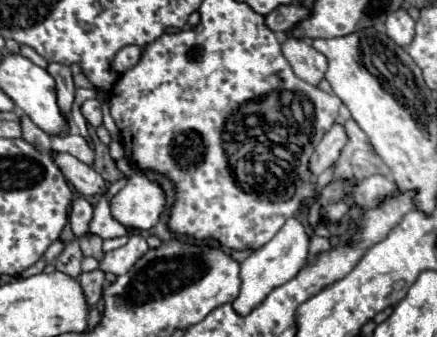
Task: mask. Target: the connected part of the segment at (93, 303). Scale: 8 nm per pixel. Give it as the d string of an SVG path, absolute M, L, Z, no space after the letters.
M93 270L93 272L83 272L79 276L79 284L83 288L85 300L89 304L89 308L101 308L99 300L101 300L101 290L105 286L105 274L101 270Z

